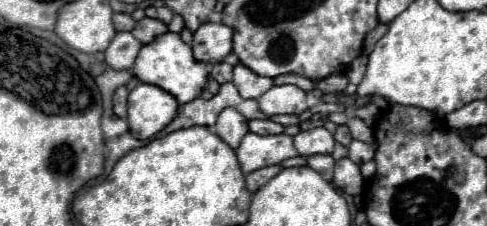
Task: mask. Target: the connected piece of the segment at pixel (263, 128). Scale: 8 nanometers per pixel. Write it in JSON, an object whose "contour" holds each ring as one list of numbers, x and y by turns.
{"contour":[[253,119,249,121,249,129,257,135,277,135,277,133,283,133,285,127,271,119]]}

